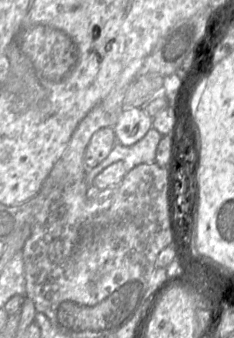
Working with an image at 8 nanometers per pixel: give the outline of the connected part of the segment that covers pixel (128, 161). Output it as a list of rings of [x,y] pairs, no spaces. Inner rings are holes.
[[[152,127],[141,140],[130,147],[117,142],[101,163],[91,169],[86,168],[85,182],[92,185],[100,172],[117,161],[124,162],[127,173],[139,164],[155,163],[156,149],[162,136]]]

